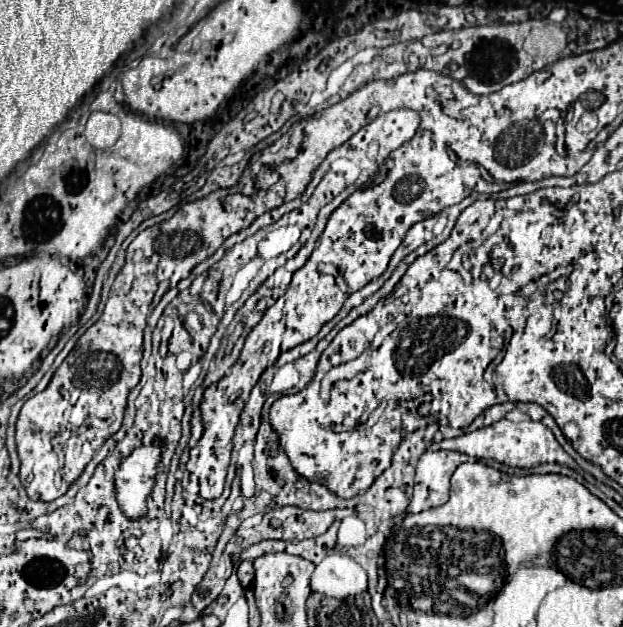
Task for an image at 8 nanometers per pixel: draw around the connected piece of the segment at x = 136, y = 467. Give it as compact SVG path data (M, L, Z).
M158 445L138 447L130 457L122 459L116 473L116 497L126 517L136 519L146 513L146 497L152 491L156 467L162 449Z

